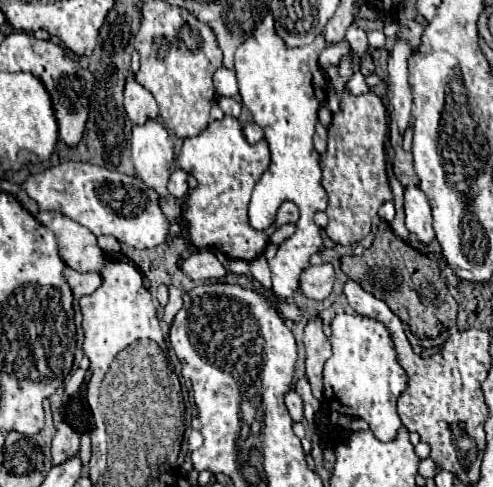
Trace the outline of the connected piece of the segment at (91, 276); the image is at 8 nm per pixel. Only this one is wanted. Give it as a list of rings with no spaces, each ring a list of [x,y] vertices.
[[[66,268],[64,276],[66,276],[66,280],[68,280],[76,298],[92,294],[102,284],[100,274],[96,274],[96,272],[76,272],[72,268]]]

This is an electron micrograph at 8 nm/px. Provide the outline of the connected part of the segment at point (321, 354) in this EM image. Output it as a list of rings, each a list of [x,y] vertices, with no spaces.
[[[320,318],[306,324],[304,330],[304,348],[306,348],[306,376],[312,386],[312,394],[316,400],[324,398],[324,386],[322,386],[322,370],[326,360],[332,356],[328,338],[324,336]]]

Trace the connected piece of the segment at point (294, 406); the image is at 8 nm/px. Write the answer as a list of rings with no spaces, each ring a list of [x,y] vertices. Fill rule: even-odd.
[[[290,390],[290,392],[286,394],[284,404],[286,404],[288,414],[290,414],[290,418],[292,418],[294,422],[300,422],[300,420],[304,418],[304,412],[302,412],[302,400],[300,400],[300,396],[298,396],[294,390]]]

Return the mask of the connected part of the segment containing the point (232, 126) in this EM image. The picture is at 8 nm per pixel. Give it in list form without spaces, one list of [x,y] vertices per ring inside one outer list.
[[[224,116],[224,120],[214,120],[200,136],[186,138],[182,150],[178,154],[178,166],[192,174],[198,180],[198,186],[184,200],[184,220],[188,228],[190,242],[196,248],[214,248],[226,254],[232,260],[254,260],[268,246],[270,236],[282,224],[298,220],[298,208],[294,202],[284,202],[278,210],[276,222],[272,228],[258,232],[248,224],[248,202],[250,194],[260,180],[260,176],[268,170],[272,162],[268,152],[268,142],[260,140],[250,146],[244,136],[238,118]]]

